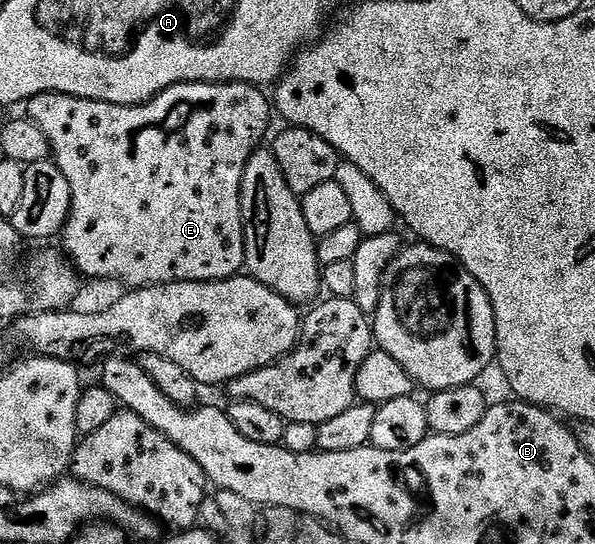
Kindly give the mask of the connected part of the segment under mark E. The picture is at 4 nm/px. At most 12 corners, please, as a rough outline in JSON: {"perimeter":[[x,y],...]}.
{"perimeter":[[256,85],[40,93],[60,248],[130,290],[245,269]]}

